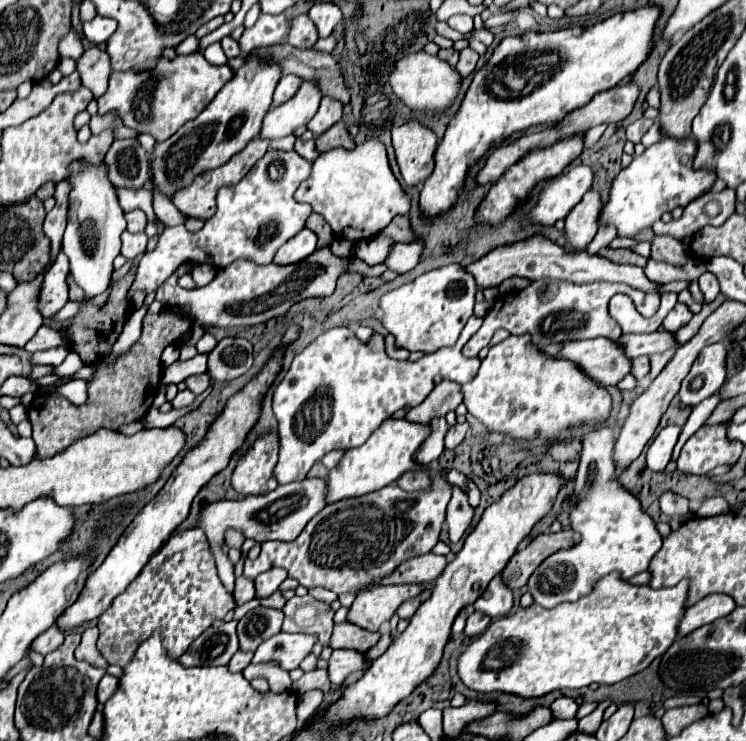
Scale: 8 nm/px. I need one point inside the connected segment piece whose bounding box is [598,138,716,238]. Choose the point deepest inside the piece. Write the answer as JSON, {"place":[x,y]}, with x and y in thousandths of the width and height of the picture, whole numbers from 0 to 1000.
{"place":[887,240]}

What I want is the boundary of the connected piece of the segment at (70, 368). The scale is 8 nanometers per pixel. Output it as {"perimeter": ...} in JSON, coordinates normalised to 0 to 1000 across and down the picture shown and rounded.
{"perimeter":[[[94,474],[86,489],[72,498],[71,505],[86,509],[95,507],[113,494],[107,479]]]}

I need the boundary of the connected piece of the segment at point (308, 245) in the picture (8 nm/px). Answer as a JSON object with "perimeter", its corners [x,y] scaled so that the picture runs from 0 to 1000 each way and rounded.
{"perimeter":[[[408,308],[402,310],[397,318],[391,318],[391,324],[386,324],[375,340],[370,340],[370,356],[394,356],[394,354],[402,354],[408,351],[410,345],[418,343],[418,337],[424,337],[424,329],[426,329],[426,318]]]}

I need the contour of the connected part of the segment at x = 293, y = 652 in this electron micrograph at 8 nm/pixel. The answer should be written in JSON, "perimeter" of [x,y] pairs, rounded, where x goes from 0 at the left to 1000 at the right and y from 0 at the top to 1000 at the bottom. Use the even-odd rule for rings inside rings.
{"perimeter":[[[373,853],[370,858],[354,864],[340,880],[340,893],[370,891],[383,904],[394,904],[418,880],[426,866],[424,856],[408,853]]]}

